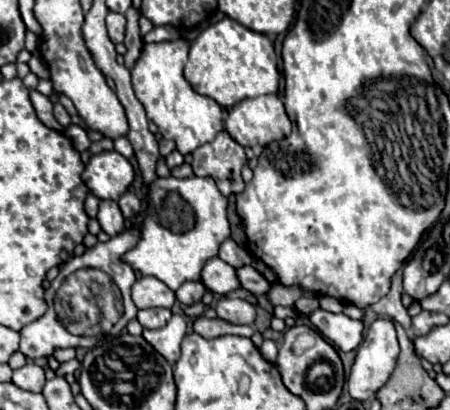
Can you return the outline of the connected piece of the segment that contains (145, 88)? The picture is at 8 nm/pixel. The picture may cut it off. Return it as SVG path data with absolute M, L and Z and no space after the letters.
M184 38L144 44L142 56L132 68L132 86L136 98L142 102L148 114L148 120L158 126L164 138L176 142L176 148L182 156L194 152L206 142L212 142L212 138L224 128L220 104L208 96L194 92L182 74L182 66L188 60L188 50L190 46Z

